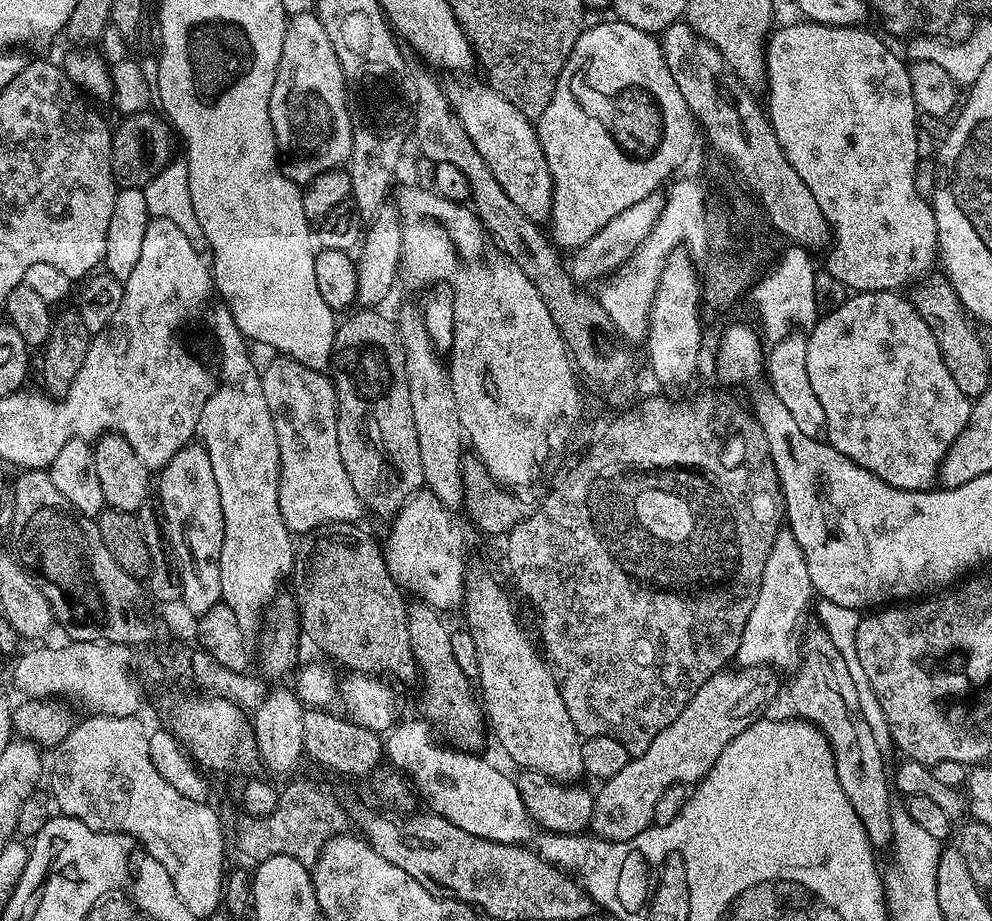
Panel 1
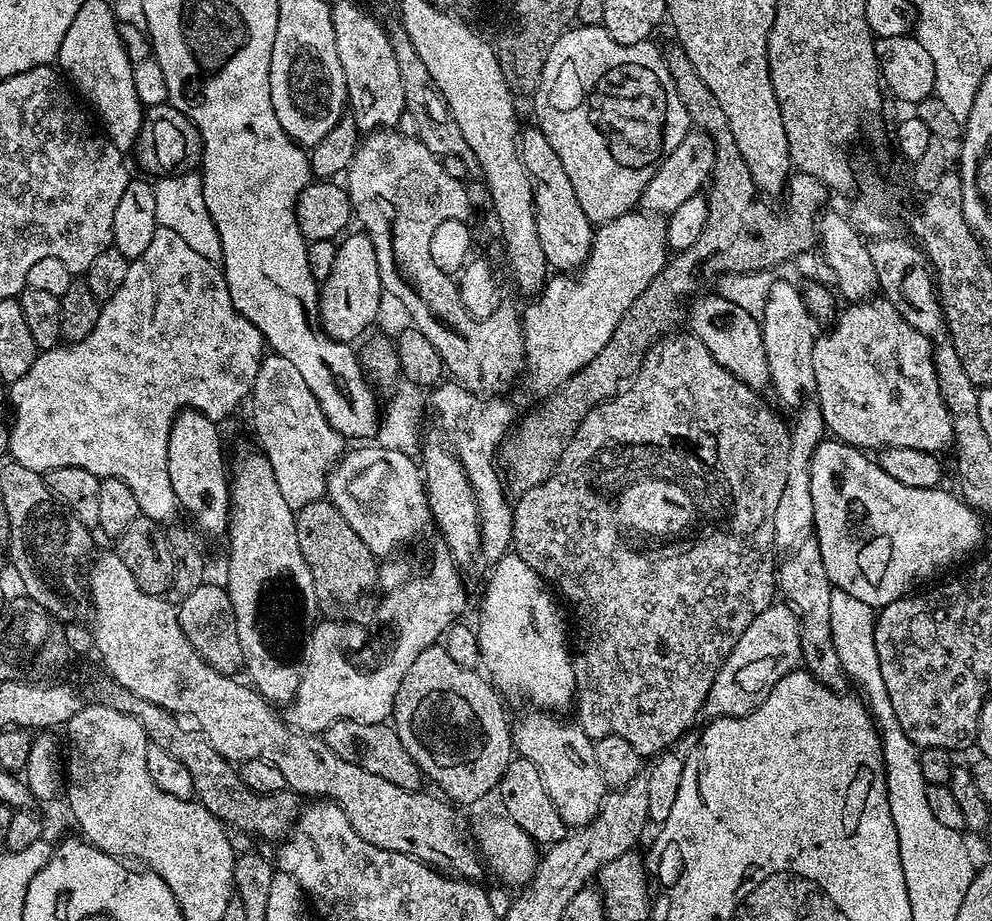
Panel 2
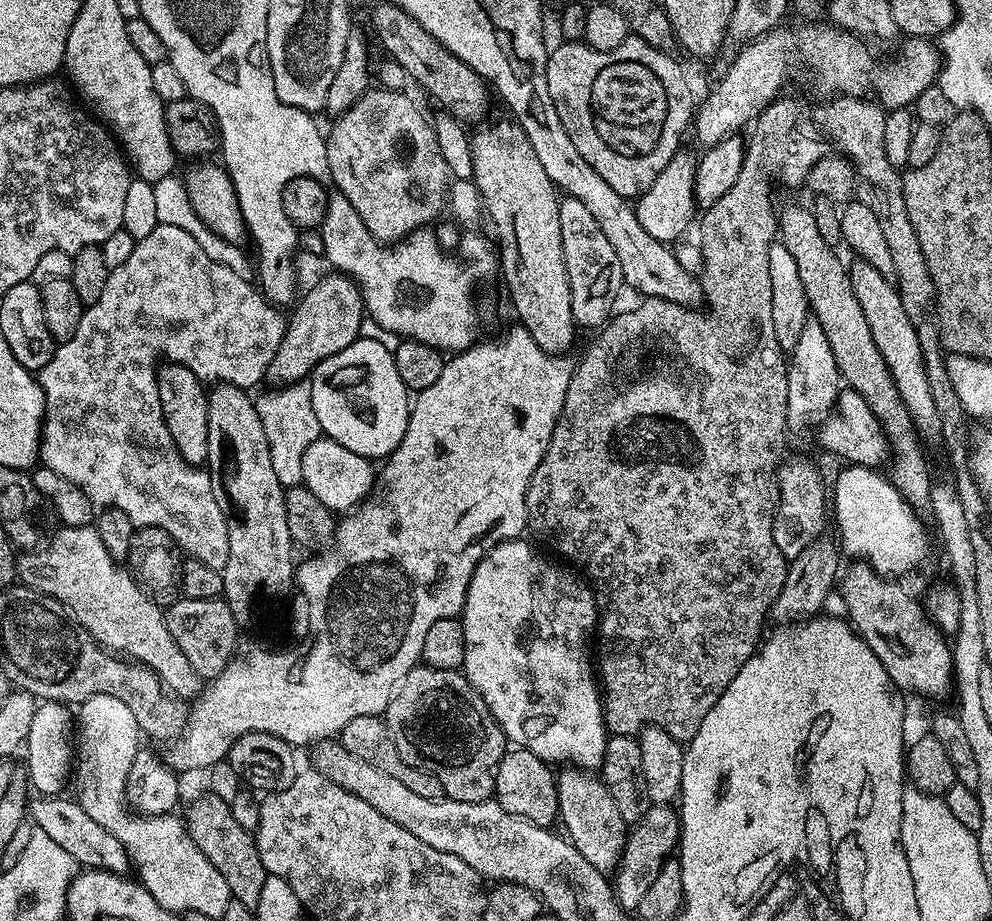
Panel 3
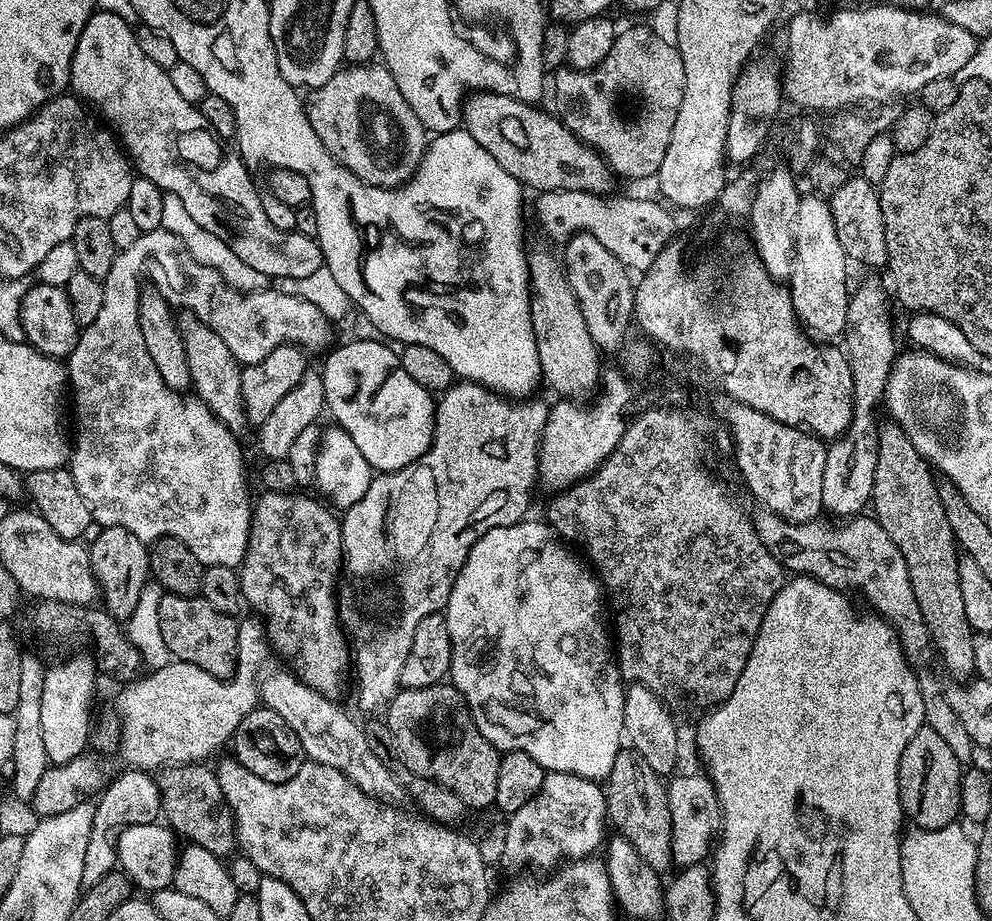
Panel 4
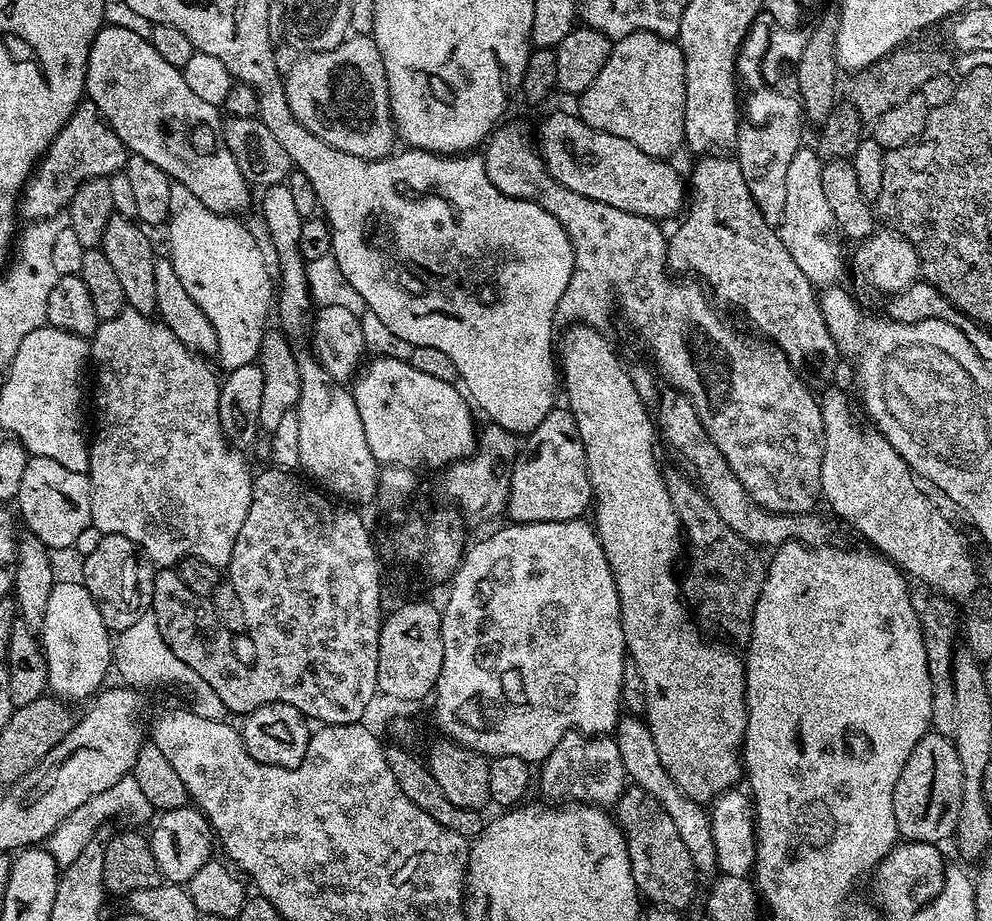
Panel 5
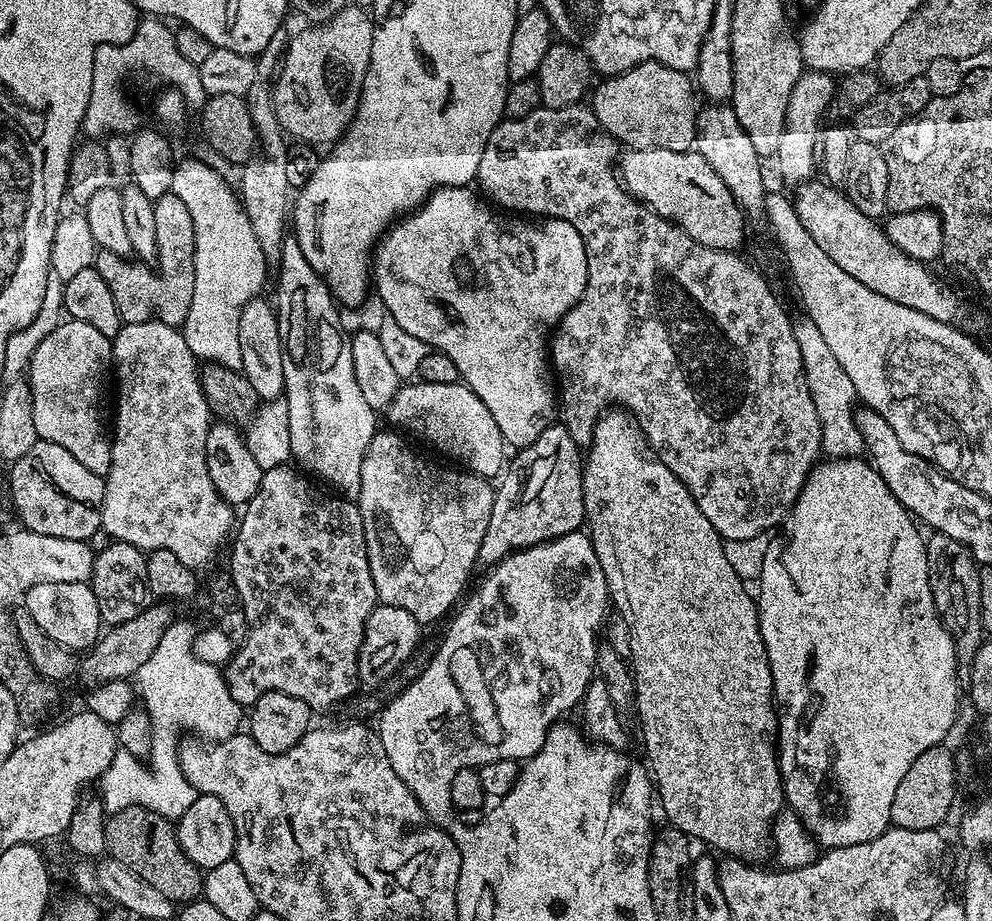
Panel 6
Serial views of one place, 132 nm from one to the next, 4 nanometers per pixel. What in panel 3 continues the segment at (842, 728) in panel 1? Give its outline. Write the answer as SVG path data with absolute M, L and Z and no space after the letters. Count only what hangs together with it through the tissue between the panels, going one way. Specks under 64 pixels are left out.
M800 460L797 464L781 463L778 469L778 503L772 529L774 546L778 546L785 558L802 554L806 546L821 539L824 512L826 516L826 484L824 488L819 470L808 460Z

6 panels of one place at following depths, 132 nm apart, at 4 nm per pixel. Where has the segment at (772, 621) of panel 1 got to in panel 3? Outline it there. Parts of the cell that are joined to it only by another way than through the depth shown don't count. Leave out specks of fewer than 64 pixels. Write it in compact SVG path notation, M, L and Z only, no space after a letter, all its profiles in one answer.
M809 318L802 326L795 348L790 352L788 364L788 428L800 432L803 428L819 425L833 411L837 396L842 391L840 368L834 362L830 342L822 334L822 326Z

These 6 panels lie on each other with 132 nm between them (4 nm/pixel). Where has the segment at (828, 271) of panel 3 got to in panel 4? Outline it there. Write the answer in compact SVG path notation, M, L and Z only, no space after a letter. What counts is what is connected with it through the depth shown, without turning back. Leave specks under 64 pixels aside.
M895 422L880 424L878 434L878 470L874 470L874 486L872 487L871 511L874 518L890 534L894 546L902 550L902 558L906 558L908 581L914 590L914 598L918 598L918 610L922 610L922 623L927 635L932 635L932 644L944 663L944 668L956 679L956 682L968 682L976 676L974 664L974 631L966 618L965 602L962 602L962 582L960 581L960 558L956 536L952 533L950 522L946 522L946 510L942 510L942 498L938 498L937 477L927 460L914 450L914 442Z

